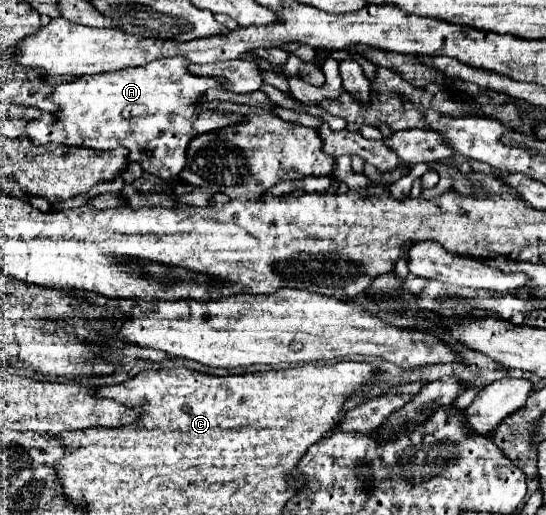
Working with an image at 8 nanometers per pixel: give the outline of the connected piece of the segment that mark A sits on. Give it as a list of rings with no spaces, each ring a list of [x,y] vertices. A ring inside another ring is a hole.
[[[174,56],[154,60],[138,68],[126,68],[58,84],[54,86],[52,94],[52,102],[60,106],[56,112],[56,126],[55,122],[46,124],[40,120],[30,121],[26,125],[28,138],[34,145],[55,143],[96,150],[110,150],[122,144],[130,150],[130,162],[138,162],[144,172],[170,182],[182,172],[186,164],[186,148],[192,138],[242,120],[238,114],[200,108],[208,92],[208,78],[190,74],[188,66],[190,62],[186,62],[186,58]],[[64,134],[68,135],[68,142],[62,142]]]

